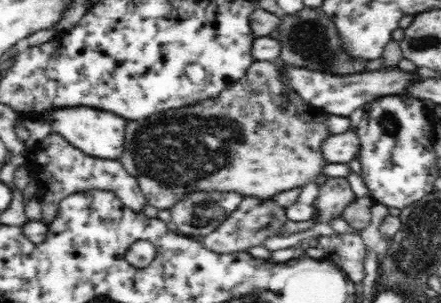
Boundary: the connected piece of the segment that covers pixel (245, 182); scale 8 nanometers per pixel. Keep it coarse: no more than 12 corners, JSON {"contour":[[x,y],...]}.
{"contour":[[255,61],[217,98],[126,121],[147,203],[258,200],[329,164],[327,113]]}

